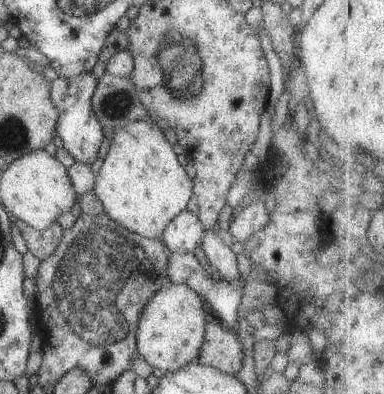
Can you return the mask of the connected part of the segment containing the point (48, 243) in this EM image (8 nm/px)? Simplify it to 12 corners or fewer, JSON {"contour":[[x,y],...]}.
{"contour":[[14,220],[27,250],[44,260],[61,240],[63,228],[53,220],[35,230]]}

